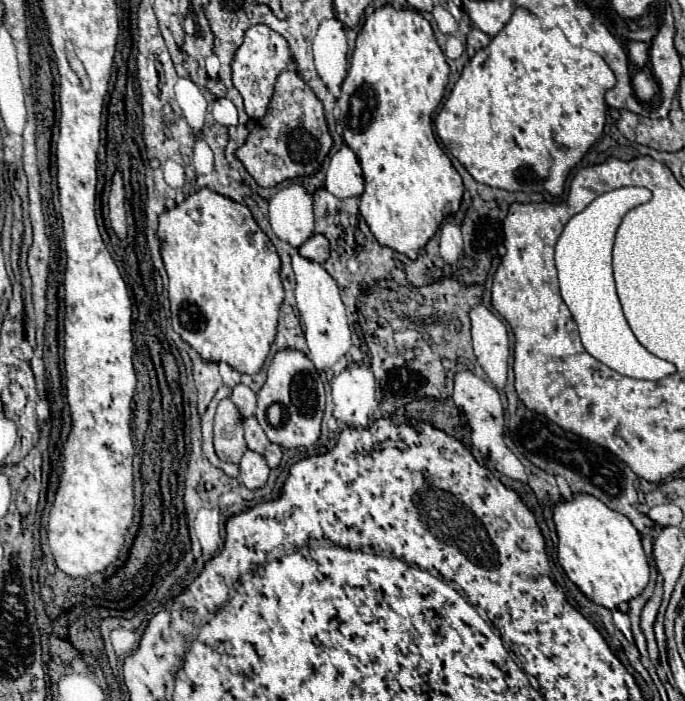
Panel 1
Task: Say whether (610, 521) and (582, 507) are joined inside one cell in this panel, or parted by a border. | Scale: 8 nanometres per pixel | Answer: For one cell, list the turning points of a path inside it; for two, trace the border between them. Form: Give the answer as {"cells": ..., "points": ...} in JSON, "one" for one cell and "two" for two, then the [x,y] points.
{"cells":"one","points":[[595,514]]}

